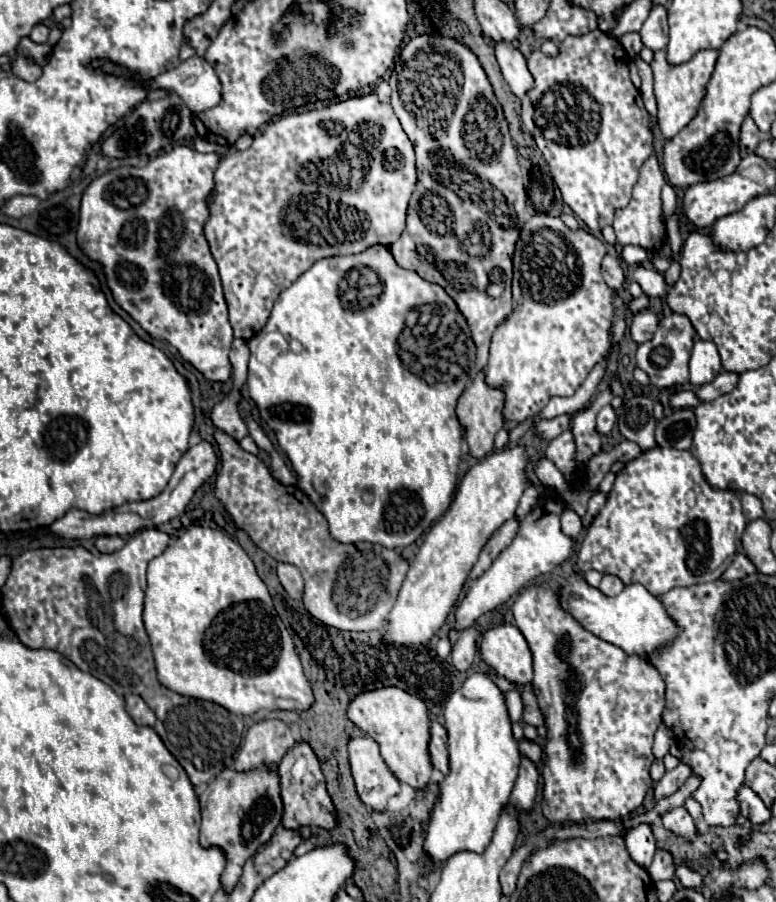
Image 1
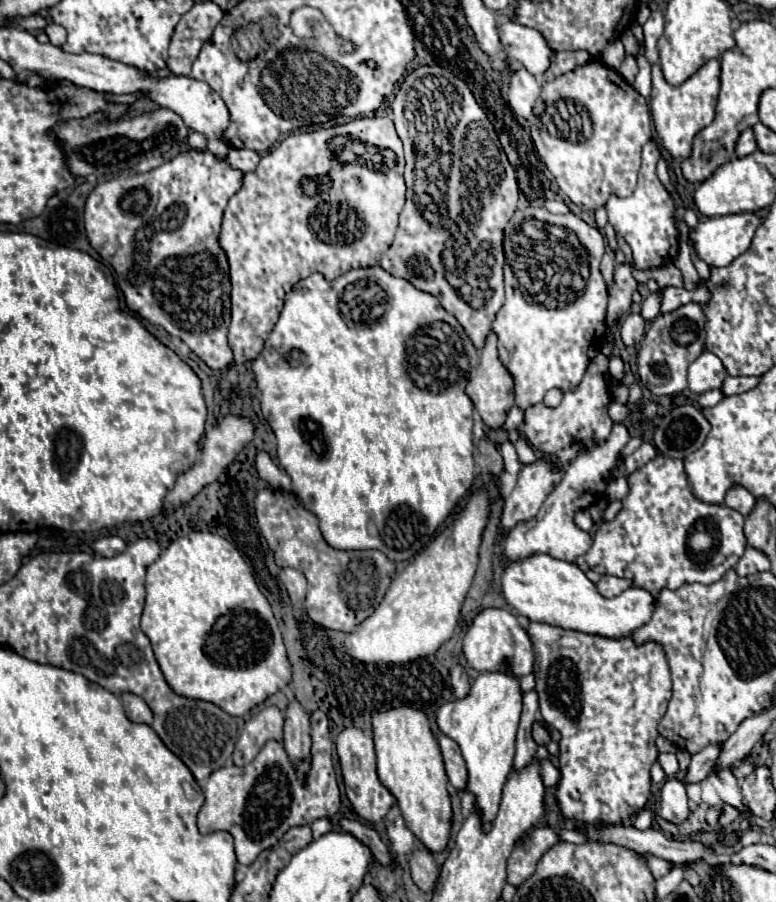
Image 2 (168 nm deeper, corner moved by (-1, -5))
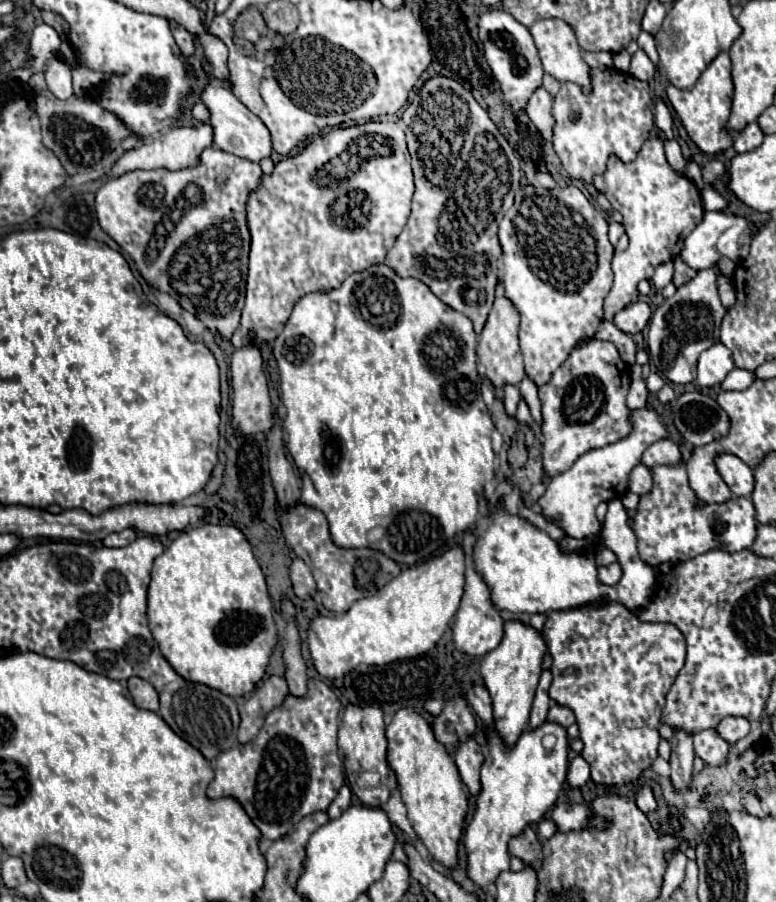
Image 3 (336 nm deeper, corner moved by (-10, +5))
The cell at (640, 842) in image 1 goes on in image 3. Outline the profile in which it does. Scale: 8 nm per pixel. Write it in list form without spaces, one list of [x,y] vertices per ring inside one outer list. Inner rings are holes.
[[[639,787],[639,789],[637,789],[637,793],[635,793],[635,803],[637,803],[637,807],[639,807],[645,815],[649,815],[649,813],[653,813],[653,811],[657,809],[657,803],[655,803],[653,793],[651,793],[649,787]]]

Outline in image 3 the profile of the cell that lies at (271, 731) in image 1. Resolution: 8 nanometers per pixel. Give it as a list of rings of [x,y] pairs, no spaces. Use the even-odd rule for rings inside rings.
[[[267,677],[243,703],[241,725],[239,725],[239,743],[249,743],[257,737],[263,727],[267,713],[283,705],[289,695],[287,683],[281,677]]]

